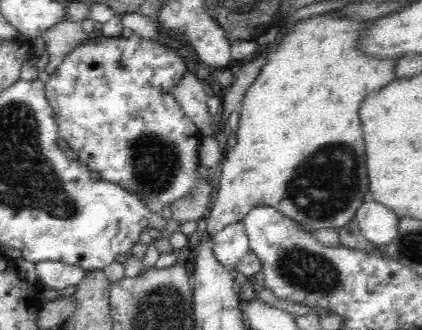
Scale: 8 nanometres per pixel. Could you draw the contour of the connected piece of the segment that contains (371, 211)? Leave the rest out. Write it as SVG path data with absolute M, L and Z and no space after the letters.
M363 202L355 218L363 238L376 247L386 247L396 237L400 219L383 204Z

